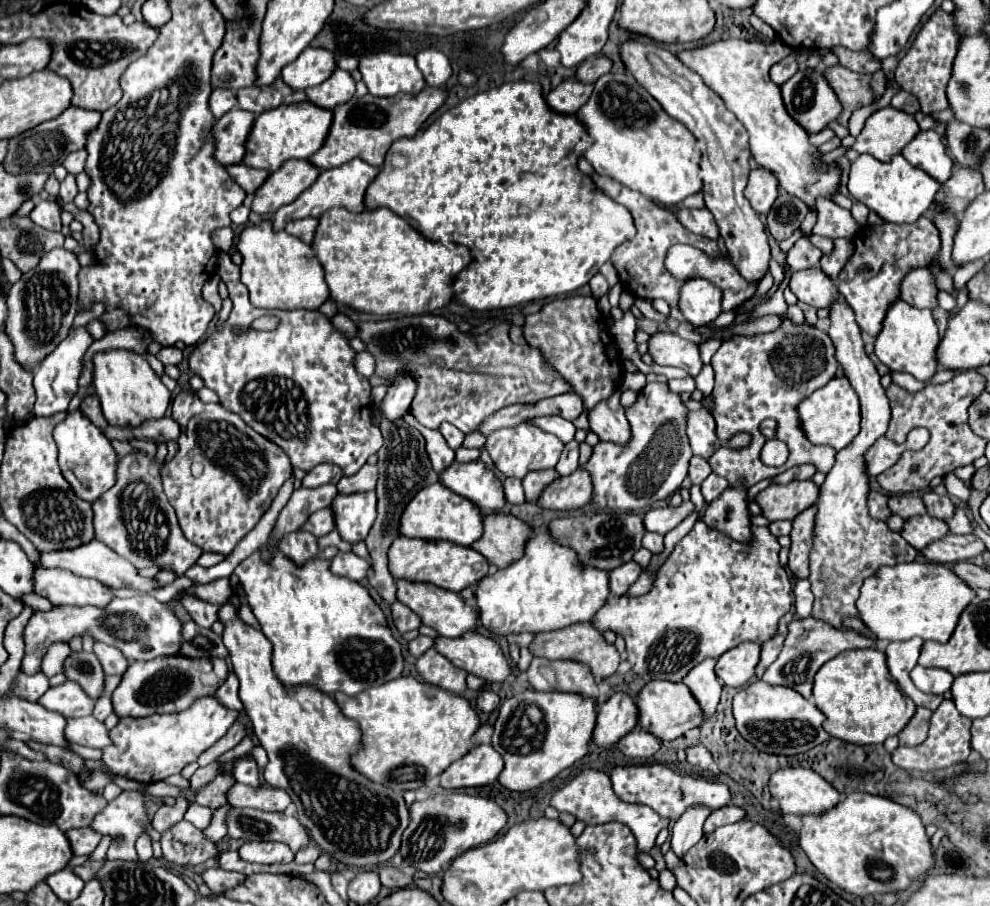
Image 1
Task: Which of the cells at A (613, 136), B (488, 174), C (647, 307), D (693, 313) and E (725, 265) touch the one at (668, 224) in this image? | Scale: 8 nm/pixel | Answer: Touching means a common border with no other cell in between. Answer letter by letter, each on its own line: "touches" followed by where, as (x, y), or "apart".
A: touches (624, 185)
B: touches (620, 204)
C: touches (644, 298)
D: touches (678, 293)
E: touches (691, 245)

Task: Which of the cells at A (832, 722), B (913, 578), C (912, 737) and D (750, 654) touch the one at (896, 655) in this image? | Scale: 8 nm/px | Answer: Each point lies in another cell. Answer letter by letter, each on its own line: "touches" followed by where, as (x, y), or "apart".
A: touches (896, 682)
B: touches (909, 639)
C: touches (925, 706)
D: apart

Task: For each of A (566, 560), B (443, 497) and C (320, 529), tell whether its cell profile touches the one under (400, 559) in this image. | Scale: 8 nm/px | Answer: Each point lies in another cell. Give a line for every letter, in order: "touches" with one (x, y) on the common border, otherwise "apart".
A: touches (481, 579)
B: touches (436, 539)
C: apart

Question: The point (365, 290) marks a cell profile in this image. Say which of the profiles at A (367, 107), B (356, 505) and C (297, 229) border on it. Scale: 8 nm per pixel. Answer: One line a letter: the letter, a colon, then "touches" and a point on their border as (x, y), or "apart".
A: apart
B: apart
C: touches (314, 231)

